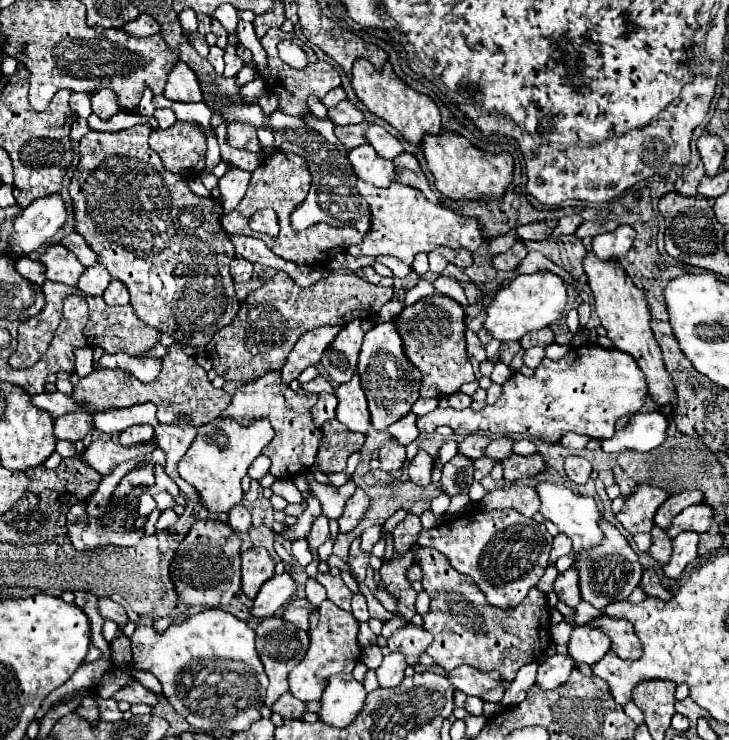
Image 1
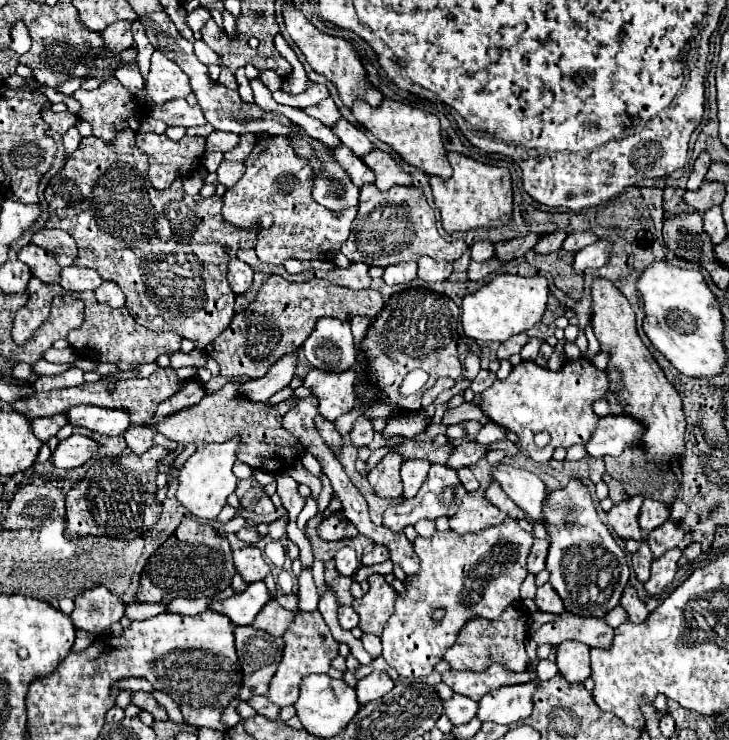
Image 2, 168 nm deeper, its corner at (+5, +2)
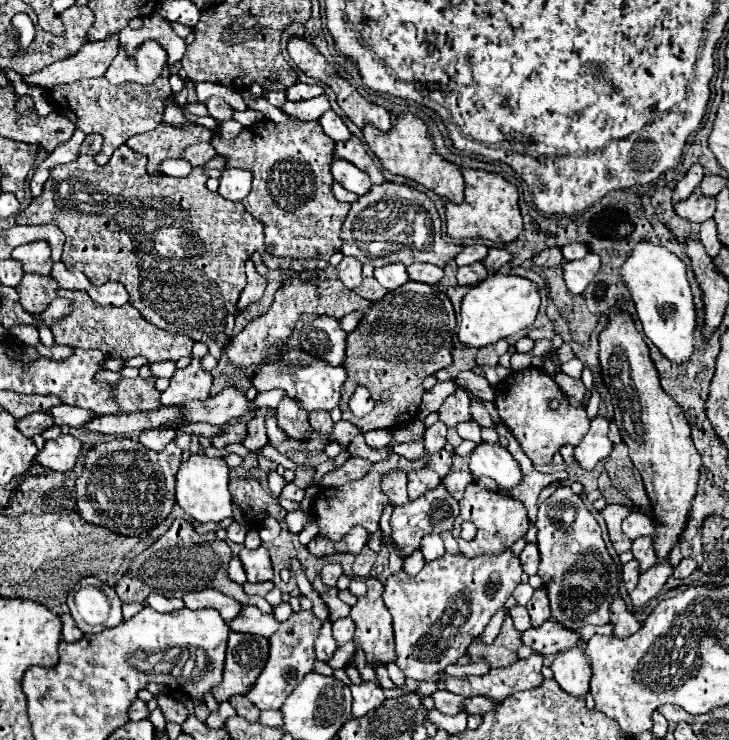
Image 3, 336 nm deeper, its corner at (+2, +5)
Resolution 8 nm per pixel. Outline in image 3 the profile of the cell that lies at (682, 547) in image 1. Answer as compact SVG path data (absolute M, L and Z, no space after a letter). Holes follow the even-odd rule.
M664 559L662 563L656 563L652 569L642 573L638 587L630 593L634 607L642 607L650 599L654 599L658 595L658 591L664 587L666 579L672 575L672 571L674 571L674 567L670 565L670 559Z

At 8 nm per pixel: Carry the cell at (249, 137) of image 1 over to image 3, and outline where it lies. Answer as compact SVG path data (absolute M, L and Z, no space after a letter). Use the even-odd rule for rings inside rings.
M204 141L204 143L196 143L196 145L190 145L190 149L184 151L184 159L192 163L192 167L198 167L198 165L204 165L206 161L210 161L214 157L214 149L212 149L212 143L210 141Z

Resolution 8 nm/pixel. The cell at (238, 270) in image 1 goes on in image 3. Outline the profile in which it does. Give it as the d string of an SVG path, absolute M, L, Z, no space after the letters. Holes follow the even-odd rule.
M250 259L246 261L246 275L248 275L248 283L246 283L244 291L240 293L238 311L246 309L252 301L258 301L264 293L264 287L266 287L266 279L262 275L258 275L258 271L254 269L254 263Z

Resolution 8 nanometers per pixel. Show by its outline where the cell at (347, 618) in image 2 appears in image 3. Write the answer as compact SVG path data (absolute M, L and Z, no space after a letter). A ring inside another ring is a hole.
M342 617L340 621L332 623L334 639L336 639L338 645L344 645L344 643L352 641L354 639L354 629L356 629L356 623L350 617Z

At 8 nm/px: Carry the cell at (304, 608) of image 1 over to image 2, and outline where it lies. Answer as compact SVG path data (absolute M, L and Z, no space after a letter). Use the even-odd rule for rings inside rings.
M269 600L259 614L253 620L253 628L263 630L271 636L281 636L281 632L285 632L285 628L289 628L289 624L293 622L293 614L289 610L285 610L277 600Z

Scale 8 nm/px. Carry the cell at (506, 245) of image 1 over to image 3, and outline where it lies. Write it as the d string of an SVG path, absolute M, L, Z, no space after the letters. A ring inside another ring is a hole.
M468 245L464 247L464 251L456 257L458 265L472 265L476 261L484 261L488 255L488 247L486 245Z

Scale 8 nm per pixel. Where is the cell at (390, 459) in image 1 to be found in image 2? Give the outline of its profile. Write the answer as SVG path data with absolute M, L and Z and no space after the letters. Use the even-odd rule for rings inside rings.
M389 452L375 466L375 470L371 470L371 474L367 476L367 480L375 488L377 496L381 496L381 498L393 498L393 500L401 498L401 494L403 494L401 476L399 476L401 462L403 462L401 456L397 456L395 452Z

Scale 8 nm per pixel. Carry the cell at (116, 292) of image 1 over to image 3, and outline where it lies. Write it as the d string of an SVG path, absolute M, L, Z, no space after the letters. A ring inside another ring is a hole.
M104 283L100 287L88 287L86 289L88 295L100 303L100 305L114 305L114 307L120 307L124 303L128 303L128 293L126 289L120 285L120 283Z

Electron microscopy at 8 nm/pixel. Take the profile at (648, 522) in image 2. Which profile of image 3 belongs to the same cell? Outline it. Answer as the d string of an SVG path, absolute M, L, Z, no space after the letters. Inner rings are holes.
M634 509L622 523L622 531L630 537L644 537L644 535L652 535L654 533L654 517L648 513L640 513L638 509Z

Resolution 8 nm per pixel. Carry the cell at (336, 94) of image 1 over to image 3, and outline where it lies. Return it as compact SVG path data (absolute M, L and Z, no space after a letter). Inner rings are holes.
M296 83L294 87L290 87L286 91L288 101L304 101L304 99L312 99L324 95L324 87L322 85L306 85L306 83Z

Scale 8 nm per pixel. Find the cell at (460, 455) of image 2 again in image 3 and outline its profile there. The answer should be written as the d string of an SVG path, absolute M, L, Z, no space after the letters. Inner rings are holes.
M446 449L434 453L434 455L430 457L430 461L428 461L426 467L430 467L432 471L436 471L440 477L446 477L446 473L448 473L450 467L452 467L452 453L448 453Z

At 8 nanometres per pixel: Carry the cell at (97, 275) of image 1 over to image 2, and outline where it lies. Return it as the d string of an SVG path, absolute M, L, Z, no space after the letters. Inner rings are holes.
M67 266L61 268L61 288L67 292L85 292L95 290L103 280L93 272L91 268L79 268L79 266Z

